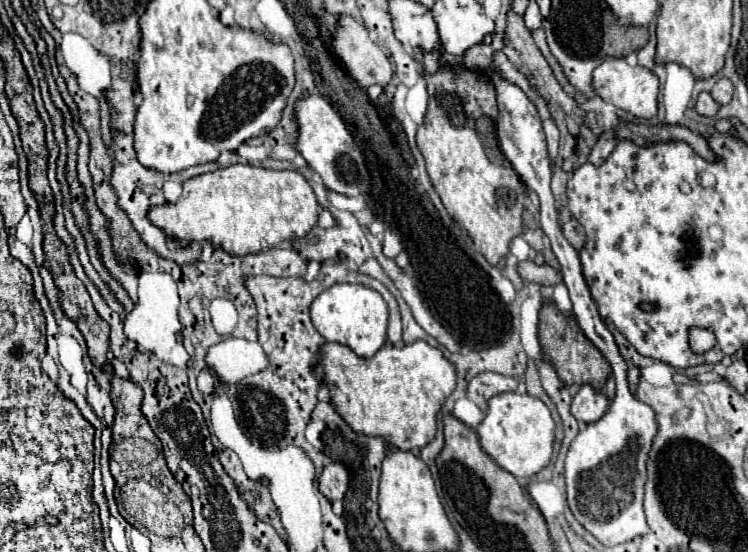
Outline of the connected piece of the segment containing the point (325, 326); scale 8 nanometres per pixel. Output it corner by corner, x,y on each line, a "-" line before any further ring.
334,284
312,302
310,318
314,328
328,342
344,344
360,358
372,358
386,344
388,308
382,296
372,288
360,284

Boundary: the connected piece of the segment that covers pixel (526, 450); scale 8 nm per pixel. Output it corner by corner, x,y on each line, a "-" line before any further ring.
504,392
488,400
484,420
478,424
476,434
480,438
482,450
500,468
508,470
516,478
530,478
550,462
554,444
554,420
542,400
530,394

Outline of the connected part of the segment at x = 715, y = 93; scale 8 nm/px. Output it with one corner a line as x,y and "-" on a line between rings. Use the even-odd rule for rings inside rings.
720,78
716,82
716,86
712,88
712,98
718,102
718,104
728,104
732,100
732,82
728,78

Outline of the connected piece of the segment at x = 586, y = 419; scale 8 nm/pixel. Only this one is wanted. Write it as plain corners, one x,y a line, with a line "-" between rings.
584,384
574,400
572,400
572,416
580,422
580,424
594,424
602,418
602,414
608,410
608,398
604,394
594,392
588,384

